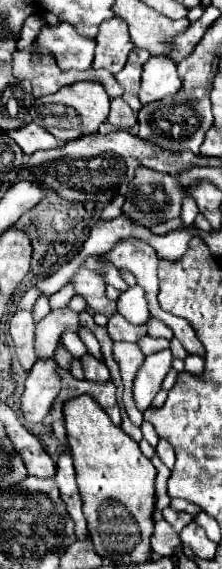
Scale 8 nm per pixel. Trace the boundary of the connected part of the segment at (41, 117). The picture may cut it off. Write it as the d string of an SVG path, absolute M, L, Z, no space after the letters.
M77 82L63 86L57 94L43 96L35 102L33 122L49 130L57 140L69 142L87 134L95 134L97 128L107 120L109 114L109 96L99 82Z

